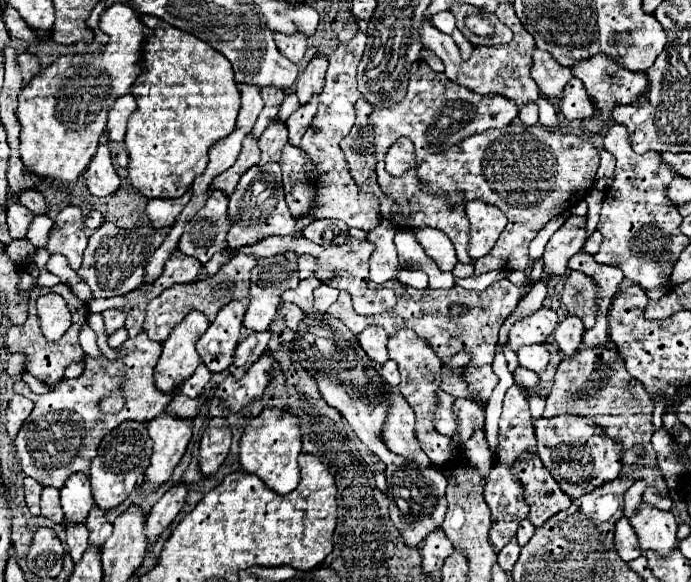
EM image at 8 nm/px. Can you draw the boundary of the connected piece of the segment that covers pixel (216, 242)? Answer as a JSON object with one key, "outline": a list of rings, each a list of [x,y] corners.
{"outline":[[[214,189],[206,205],[194,215],[192,221],[186,223],[178,249],[184,255],[196,257],[200,263],[206,263],[214,253],[228,247],[226,235],[230,227],[228,197],[220,189]]]}

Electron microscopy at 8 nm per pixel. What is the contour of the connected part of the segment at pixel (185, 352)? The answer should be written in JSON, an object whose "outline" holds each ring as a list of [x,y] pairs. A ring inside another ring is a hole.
{"outline":[[[192,309],[170,333],[162,345],[162,357],[156,365],[156,385],[160,391],[172,391],[180,381],[188,379],[200,363],[196,351],[198,337],[204,335],[210,321],[202,311]]]}

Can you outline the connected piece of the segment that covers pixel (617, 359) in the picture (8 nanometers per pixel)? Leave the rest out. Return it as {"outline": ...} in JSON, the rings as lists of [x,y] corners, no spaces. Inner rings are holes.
{"outline":[[[608,341],[596,349],[582,345],[574,357],[562,355],[562,361],[556,367],[554,385],[546,397],[544,417],[556,417],[556,413],[576,413],[586,415],[596,421],[596,425],[604,427],[610,437],[624,441],[624,469],[628,473],[628,465],[636,461],[646,461],[646,465],[656,463],[656,453],[650,445],[652,429],[652,411],[654,403],[650,401],[648,393],[640,385],[640,381],[632,379],[626,371],[626,361],[620,355],[618,347]],[[636,447],[644,447],[644,455],[636,453]]]}

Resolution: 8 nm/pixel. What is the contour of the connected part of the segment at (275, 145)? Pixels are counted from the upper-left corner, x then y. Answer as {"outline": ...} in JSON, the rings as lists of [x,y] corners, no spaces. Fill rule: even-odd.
{"outline":[[[274,119],[260,137],[260,151],[262,151],[260,165],[268,163],[268,161],[280,161],[280,153],[286,143],[288,143],[286,123],[280,119]]]}

